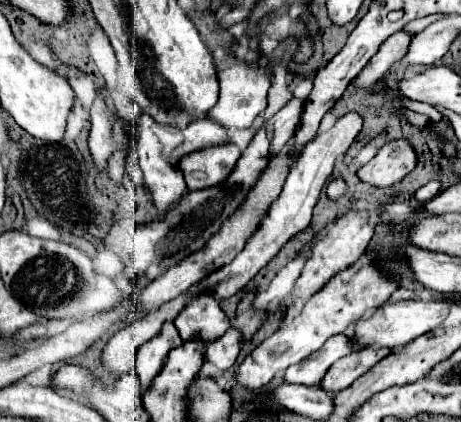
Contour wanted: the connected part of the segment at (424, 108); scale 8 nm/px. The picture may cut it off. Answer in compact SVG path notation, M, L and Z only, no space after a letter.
M405 99L404 106L412 111L427 115L435 123L443 119L443 116L429 104Z

